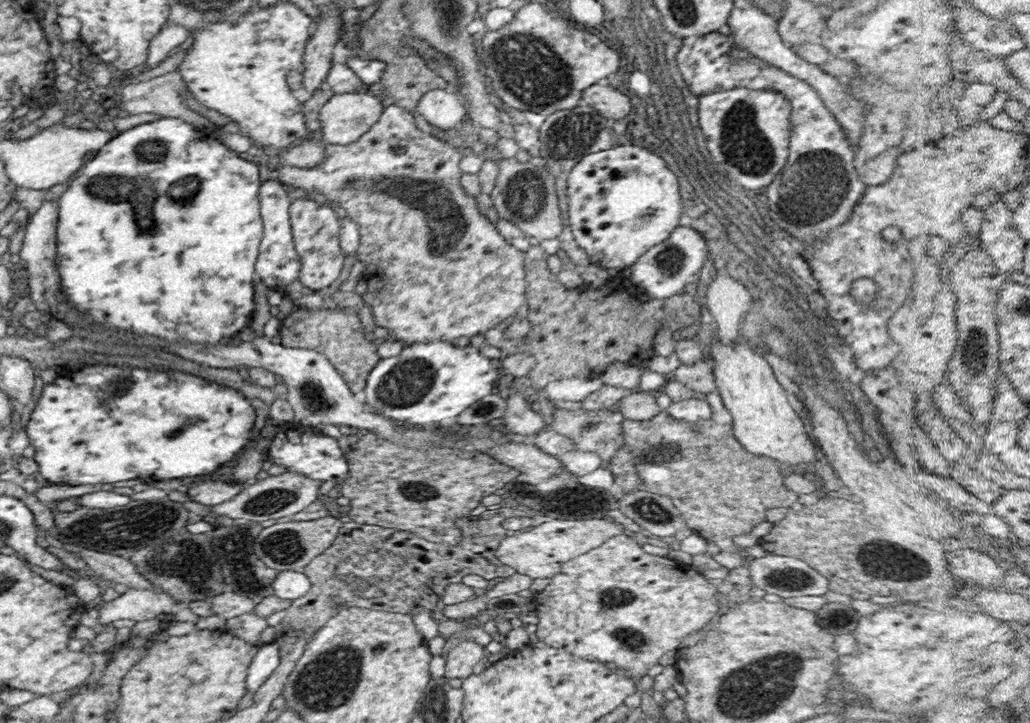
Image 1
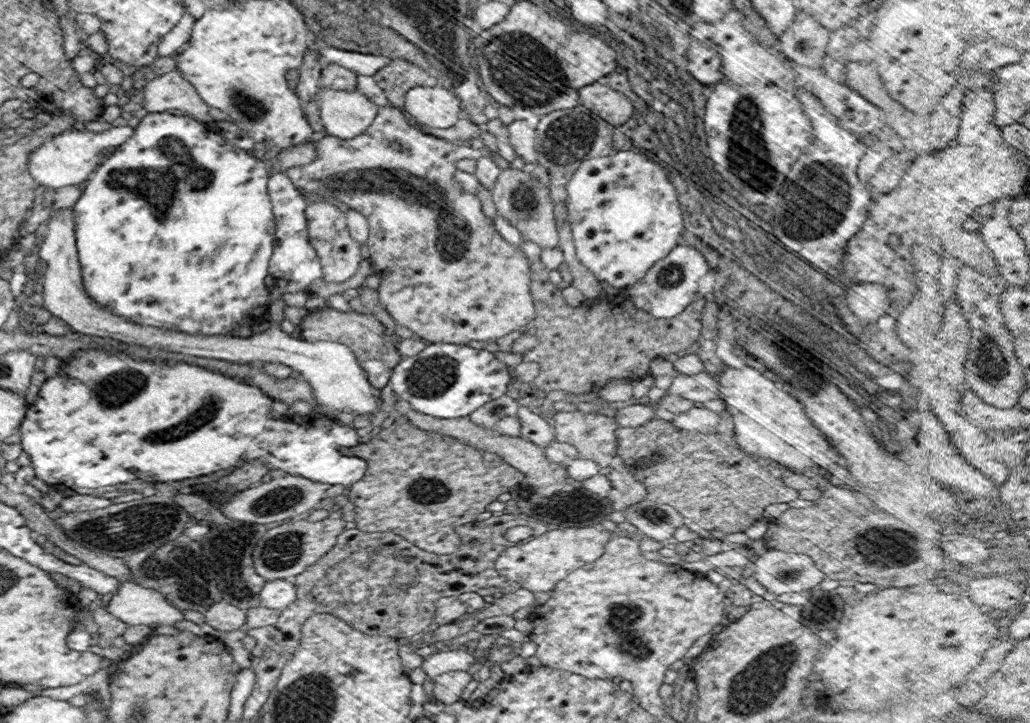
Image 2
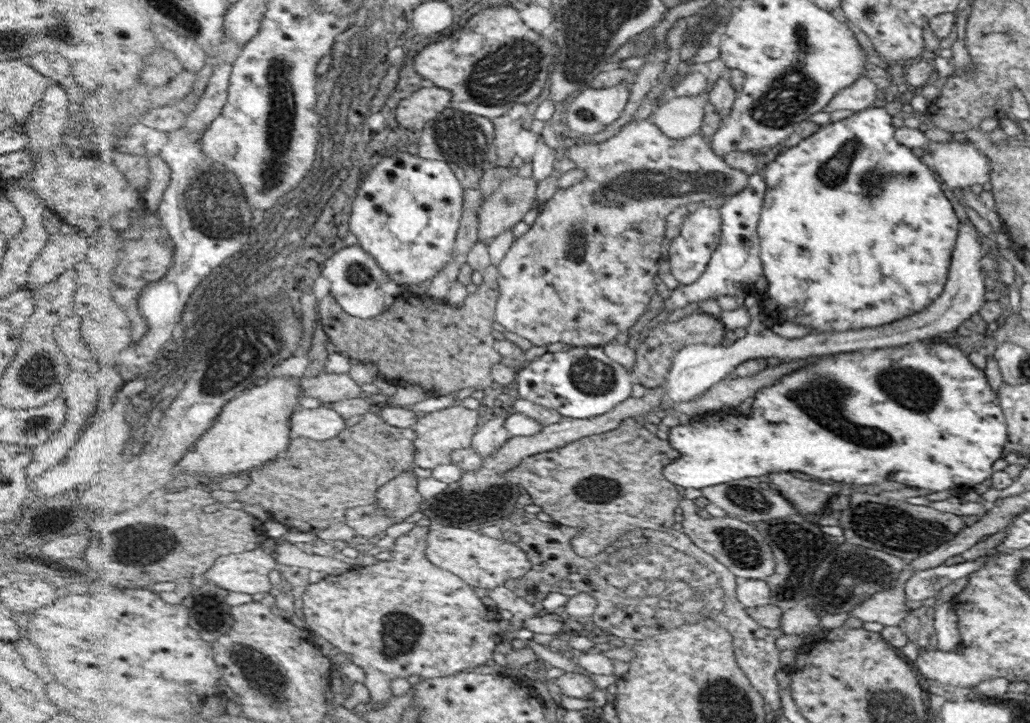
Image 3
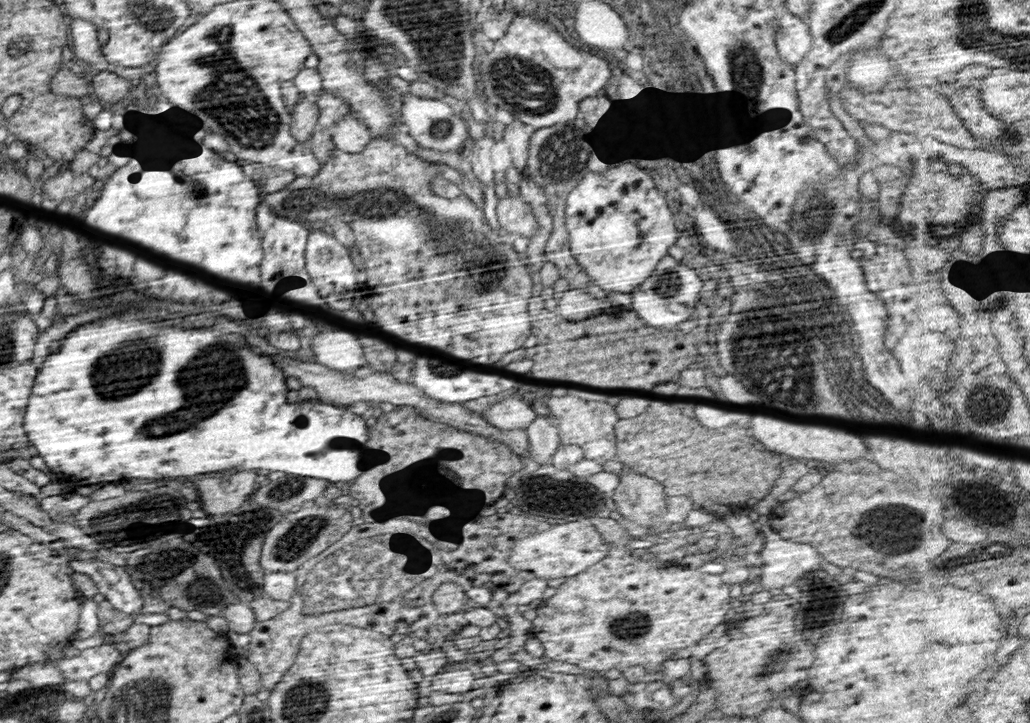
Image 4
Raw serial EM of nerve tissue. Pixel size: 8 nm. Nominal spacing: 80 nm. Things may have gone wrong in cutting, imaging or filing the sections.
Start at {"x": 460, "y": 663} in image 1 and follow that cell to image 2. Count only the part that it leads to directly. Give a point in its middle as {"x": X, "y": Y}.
{"x": 448, "y": 688}

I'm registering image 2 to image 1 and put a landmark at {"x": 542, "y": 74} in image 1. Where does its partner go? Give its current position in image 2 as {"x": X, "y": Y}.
{"x": 536, "y": 68}

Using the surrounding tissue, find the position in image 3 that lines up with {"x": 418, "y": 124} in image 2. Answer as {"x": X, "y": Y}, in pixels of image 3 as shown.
{"x": 611, "y": 124}

